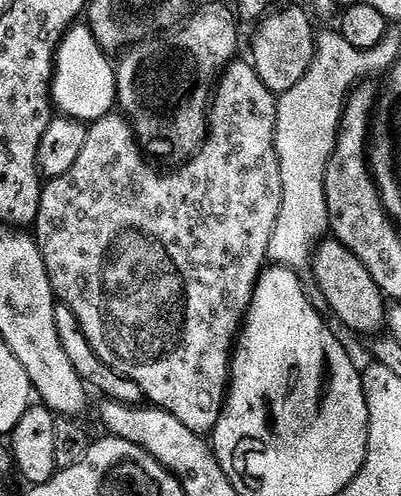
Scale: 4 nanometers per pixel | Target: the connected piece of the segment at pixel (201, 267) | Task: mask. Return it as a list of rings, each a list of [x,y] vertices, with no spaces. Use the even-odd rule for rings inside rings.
[[[236,59],[223,70],[214,90],[209,120],[207,139],[197,150],[195,156],[182,162],[176,173],[167,173],[162,177],[147,166],[148,158],[141,148],[135,130],[122,116],[108,115],[94,122],[87,130],[85,147],[77,155],[77,163],[65,171],[65,175],[52,177],[43,185],[41,203],[37,219],[33,226],[33,236],[39,242],[39,250],[45,259],[45,271],[49,271],[49,283],[56,298],[69,306],[73,315],[77,315],[79,330],[89,339],[93,351],[109,367],[113,367],[123,377],[128,377],[137,387],[141,387],[144,398],[154,408],[169,411],[185,423],[189,431],[207,435],[219,422],[223,414],[223,402],[227,395],[233,346],[240,332],[251,297],[255,293],[255,282],[268,262],[267,251],[277,215],[281,209],[281,177],[277,155],[275,154],[275,123],[277,121],[276,94],[261,83],[254,65],[247,59]]]

